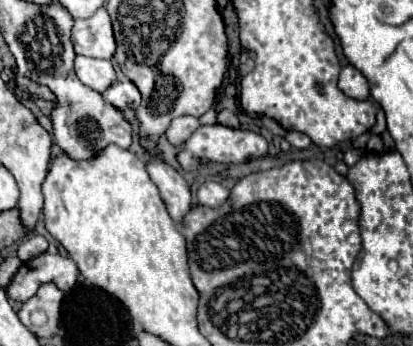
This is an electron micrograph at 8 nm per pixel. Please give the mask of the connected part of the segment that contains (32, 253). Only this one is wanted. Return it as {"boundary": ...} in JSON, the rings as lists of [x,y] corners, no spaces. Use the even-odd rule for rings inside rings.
{"boundary":[[[33,235],[31,239],[27,239],[25,243],[19,245],[19,259],[21,261],[29,261],[29,259],[45,253],[47,251],[47,245],[49,245],[47,239],[41,237],[41,235]]]}

